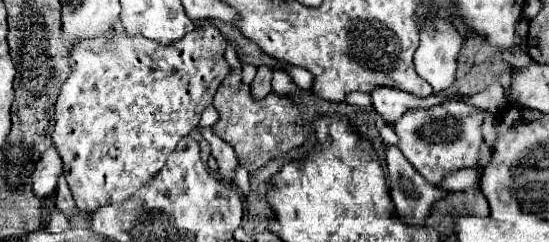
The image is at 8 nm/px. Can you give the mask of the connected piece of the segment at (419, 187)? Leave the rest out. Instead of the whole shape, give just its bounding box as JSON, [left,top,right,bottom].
[384,145,444,219]

